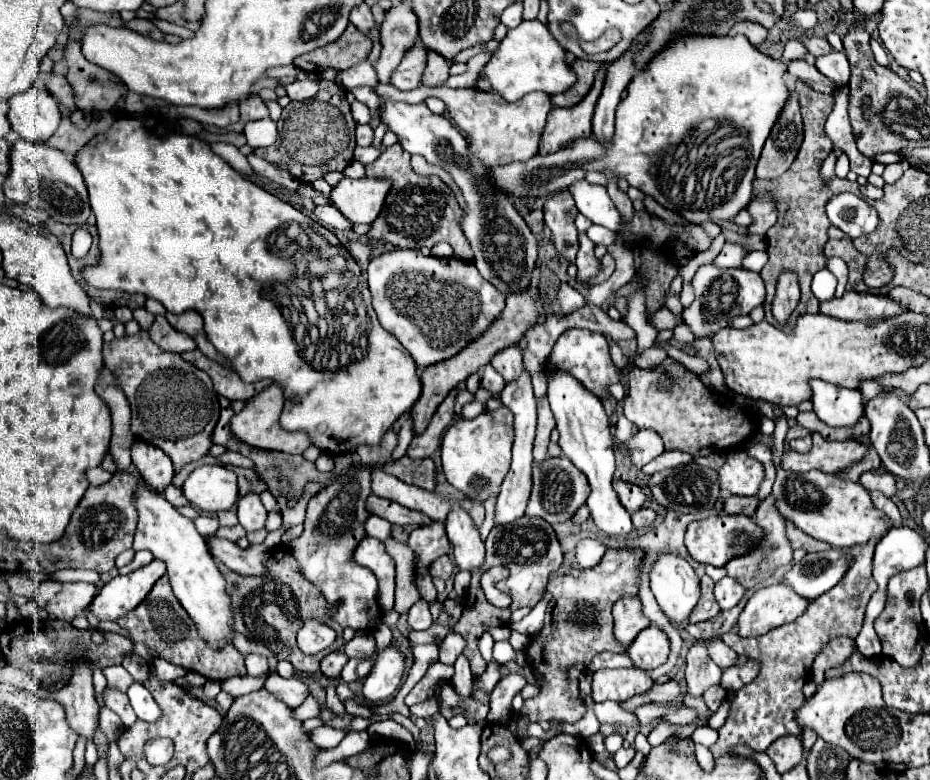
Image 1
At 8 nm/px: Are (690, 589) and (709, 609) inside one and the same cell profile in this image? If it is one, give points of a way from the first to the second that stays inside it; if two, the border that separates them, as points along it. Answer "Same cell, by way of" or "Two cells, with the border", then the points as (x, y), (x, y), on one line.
Two cells, with the border (686, 624), (688, 621), (688, 616), (696, 607), (696, 604), (699, 602), (701, 596), (699, 579), (700, 574)

